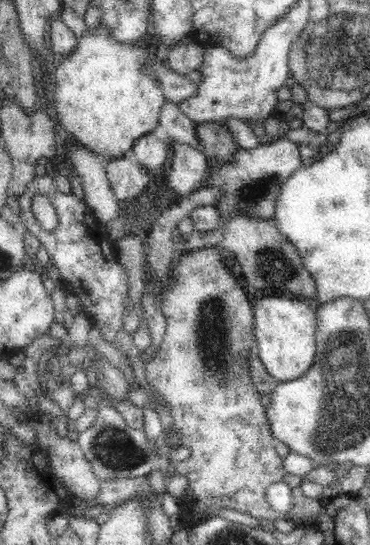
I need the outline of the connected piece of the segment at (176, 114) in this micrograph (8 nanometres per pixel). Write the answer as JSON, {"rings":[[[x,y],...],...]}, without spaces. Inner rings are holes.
{"rings":[[[165,100],[161,107],[160,125],[173,141],[191,145],[202,152],[194,127],[196,123],[181,111],[178,104]]]}

